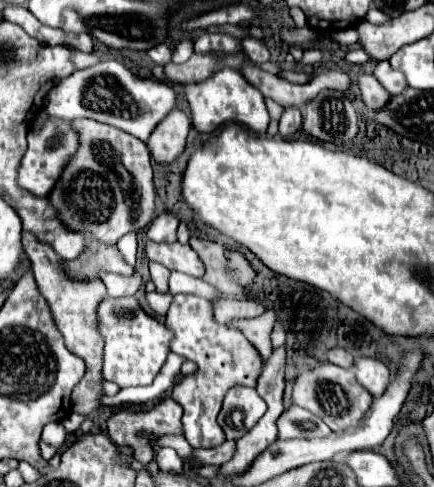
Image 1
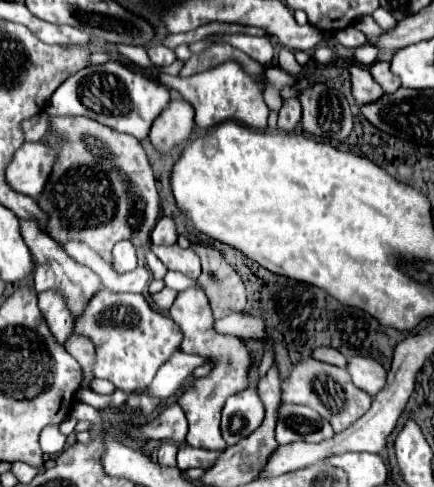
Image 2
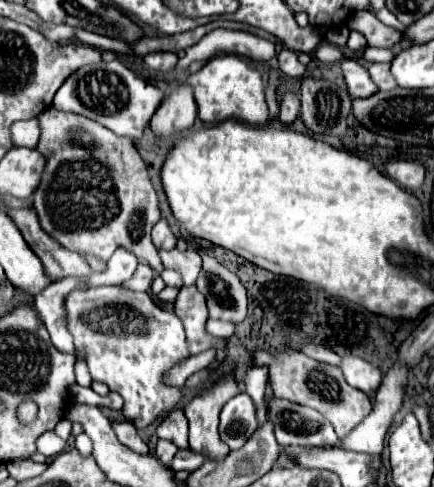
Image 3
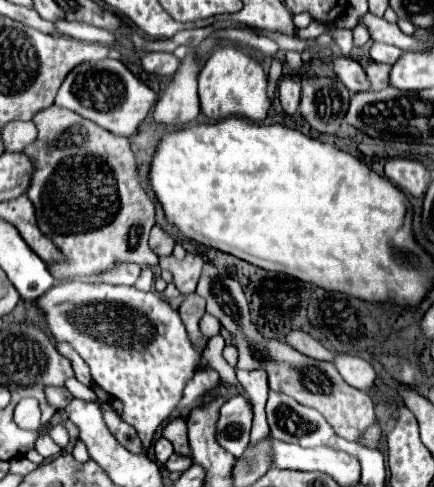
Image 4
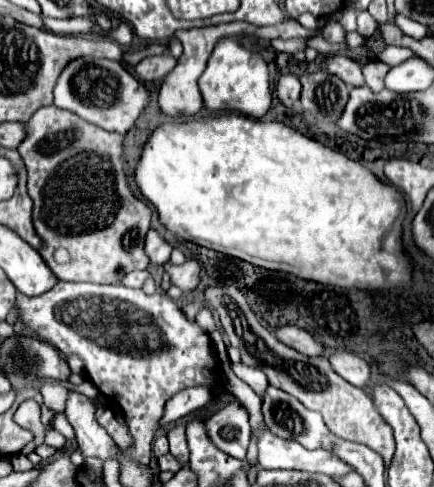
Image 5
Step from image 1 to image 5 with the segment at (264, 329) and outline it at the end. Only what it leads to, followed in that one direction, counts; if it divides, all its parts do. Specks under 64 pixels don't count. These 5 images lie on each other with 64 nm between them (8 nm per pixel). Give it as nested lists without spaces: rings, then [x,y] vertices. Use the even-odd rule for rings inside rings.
[[[204,308],[198,316],[196,316],[196,322],[200,324],[200,326],[204,326],[204,330],[206,332],[212,332],[212,330],[216,330],[216,322],[214,322],[214,316],[212,316],[212,312],[208,310],[208,308]]]

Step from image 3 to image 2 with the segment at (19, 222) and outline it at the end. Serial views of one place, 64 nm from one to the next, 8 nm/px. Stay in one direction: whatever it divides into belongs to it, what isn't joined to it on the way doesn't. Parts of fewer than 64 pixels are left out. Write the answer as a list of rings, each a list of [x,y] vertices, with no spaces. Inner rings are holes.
[[[20,220],[20,224],[22,224],[22,238],[32,254],[32,260],[34,260],[34,288],[36,288],[36,292],[54,290],[54,292],[62,294],[66,300],[66,306],[72,314],[72,320],[76,322],[84,314],[88,300],[92,300],[92,296],[102,288],[100,278],[88,266],[72,260],[60,248],[60,244],[56,244],[56,240],[52,240],[48,234],[42,234],[34,220]]]

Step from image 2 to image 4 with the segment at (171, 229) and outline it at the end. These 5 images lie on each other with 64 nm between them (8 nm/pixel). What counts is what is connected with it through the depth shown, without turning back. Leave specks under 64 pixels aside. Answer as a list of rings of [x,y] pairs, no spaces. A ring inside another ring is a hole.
[[[154,226],[154,228],[152,228],[152,234],[150,234],[150,246],[154,248],[154,252],[156,252],[160,258],[172,254],[174,244],[176,244],[174,238],[172,238],[168,232],[164,232],[160,226]]]

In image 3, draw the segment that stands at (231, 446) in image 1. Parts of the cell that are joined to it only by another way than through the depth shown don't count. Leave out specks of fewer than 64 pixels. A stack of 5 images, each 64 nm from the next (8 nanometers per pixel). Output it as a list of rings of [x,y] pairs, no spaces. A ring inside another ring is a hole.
[[[190,448],[188,450],[178,450],[176,452],[176,456],[174,456],[174,460],[172,460],[172,464],[170,464],[170,468],[172,470],[196,470],[196,468],[200,468],[200,464],[204,462],[206,458],[204,456],[200,456],[198,452],[192,452]]]

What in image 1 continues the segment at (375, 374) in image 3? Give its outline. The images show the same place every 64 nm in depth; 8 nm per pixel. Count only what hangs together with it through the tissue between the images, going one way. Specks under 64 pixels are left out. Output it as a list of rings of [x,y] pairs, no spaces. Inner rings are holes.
[[[356,358],[354,362],[354,374],[358,382],[372,394],[382,396],[386,392],[386,386],[390,382],[390,370],[384,362],[374,358]]]

